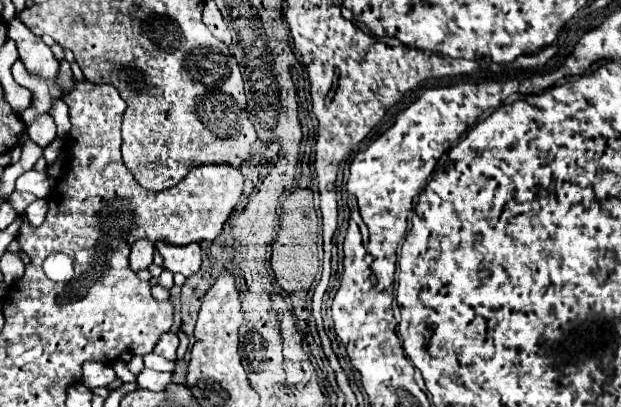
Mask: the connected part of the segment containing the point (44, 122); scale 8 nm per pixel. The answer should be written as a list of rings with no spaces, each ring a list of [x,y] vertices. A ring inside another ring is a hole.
[[[46,111],[38,115],[30,125],[28,125],[28,135],[34,143],[40,147],[46,147],[54,137],[56,137],[56,123],[52,121],[52,115]]]

